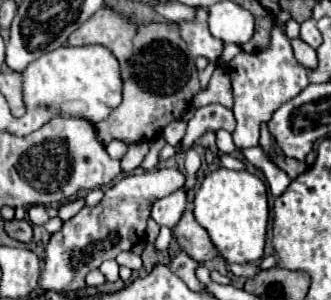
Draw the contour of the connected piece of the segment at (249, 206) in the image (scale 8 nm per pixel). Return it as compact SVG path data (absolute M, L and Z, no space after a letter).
M218 167L208 173L194 197L194 217L206 229L210 241L220 253L224 263L256 263L264 257L266 225L268 225L268 199L266 185L260 177L248 171L230 171Z

